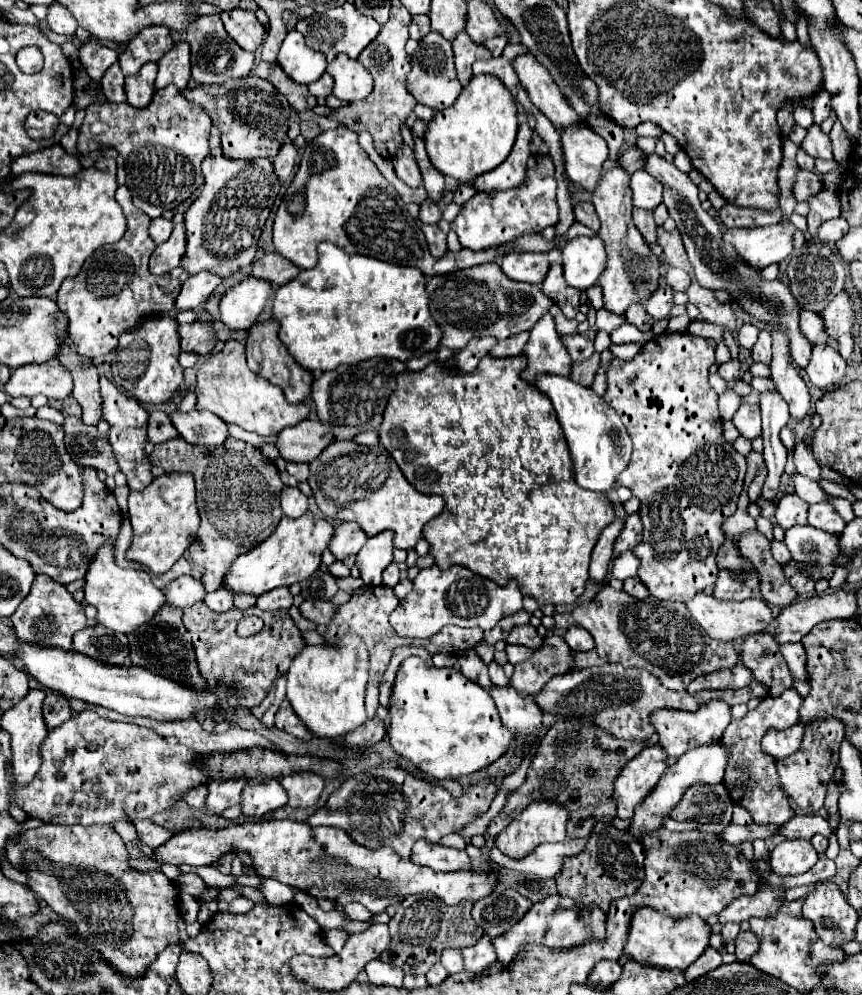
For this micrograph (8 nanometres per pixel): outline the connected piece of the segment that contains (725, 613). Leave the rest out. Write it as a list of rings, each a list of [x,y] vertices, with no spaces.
[[[697,592],[691,600],[685,602],[687,610],[691,612],[691,616],[699,622],[699,626],[715,640],[737,640],[741,636],[751,636],[757,634],[761,630],[765,630],[765,624],[769,624],[769,620],[773,620],[771,608],[765,600],[761,598],[747,598],[747,600],[719,600],[715,596],[709,596],[705,592]]]

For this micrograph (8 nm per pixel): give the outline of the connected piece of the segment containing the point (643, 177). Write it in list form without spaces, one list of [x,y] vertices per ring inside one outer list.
[[[645,170],[631,174],[631,190],[633,190],[633,206],[653,210],[661,204],[663,188],[661,184]]]

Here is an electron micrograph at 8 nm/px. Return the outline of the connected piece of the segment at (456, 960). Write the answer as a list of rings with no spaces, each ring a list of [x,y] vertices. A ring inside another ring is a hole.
[[[447,948],[443,950],[443,956],[441,956],[441,964],[445,964],[445,970],[449,974],[455,974],[455,972],[461,972],[461,950],[455,950],[455,948]]]

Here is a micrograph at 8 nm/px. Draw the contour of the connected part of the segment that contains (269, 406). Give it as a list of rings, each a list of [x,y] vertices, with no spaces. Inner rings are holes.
[[[227,340],[223,350],[213,354],[201,364],[197,380],[197,410],[209,410],[229,424],[237,424],[247,432],[259,436],[271,436],[287,426],[295,426],[307,418],[309,408],[305,404],[287,404],[281,388],[269,380],[253,374],[245,360],[245,346],[235,340]]]

